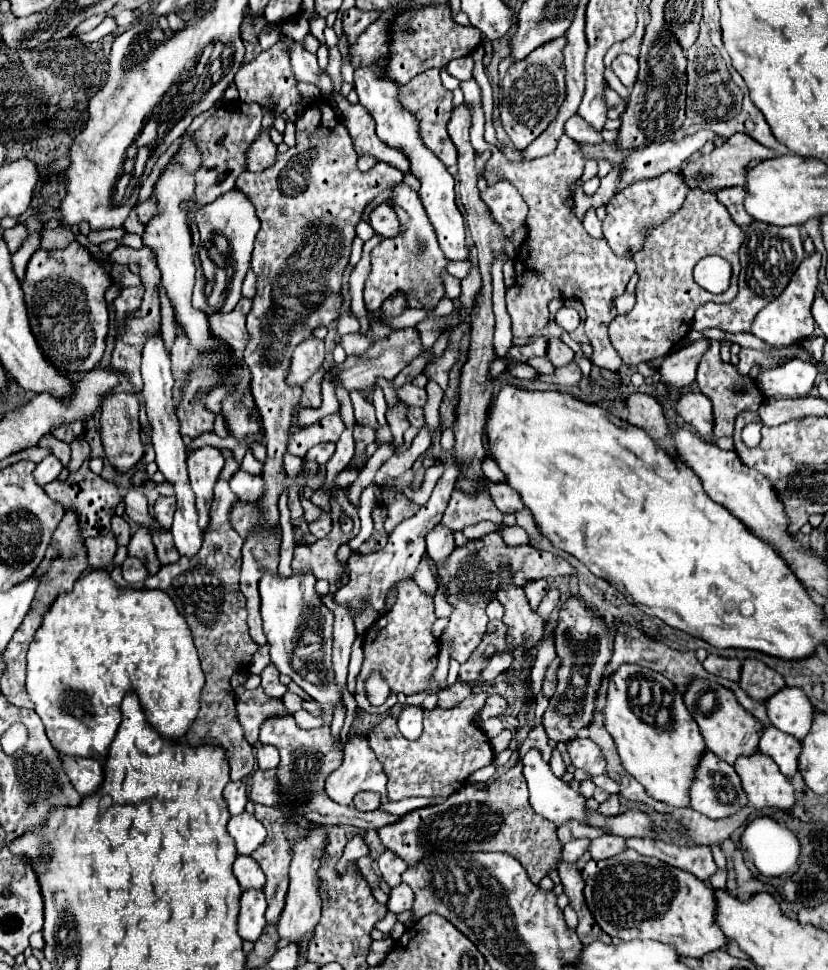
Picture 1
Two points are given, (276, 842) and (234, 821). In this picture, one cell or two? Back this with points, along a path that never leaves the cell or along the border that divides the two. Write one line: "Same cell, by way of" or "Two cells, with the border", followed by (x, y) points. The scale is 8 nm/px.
Two cells, with the border (251, 855), (261, 844), (264, 844), (267, 837), (266, 828), (255, 818), (254, 814)

